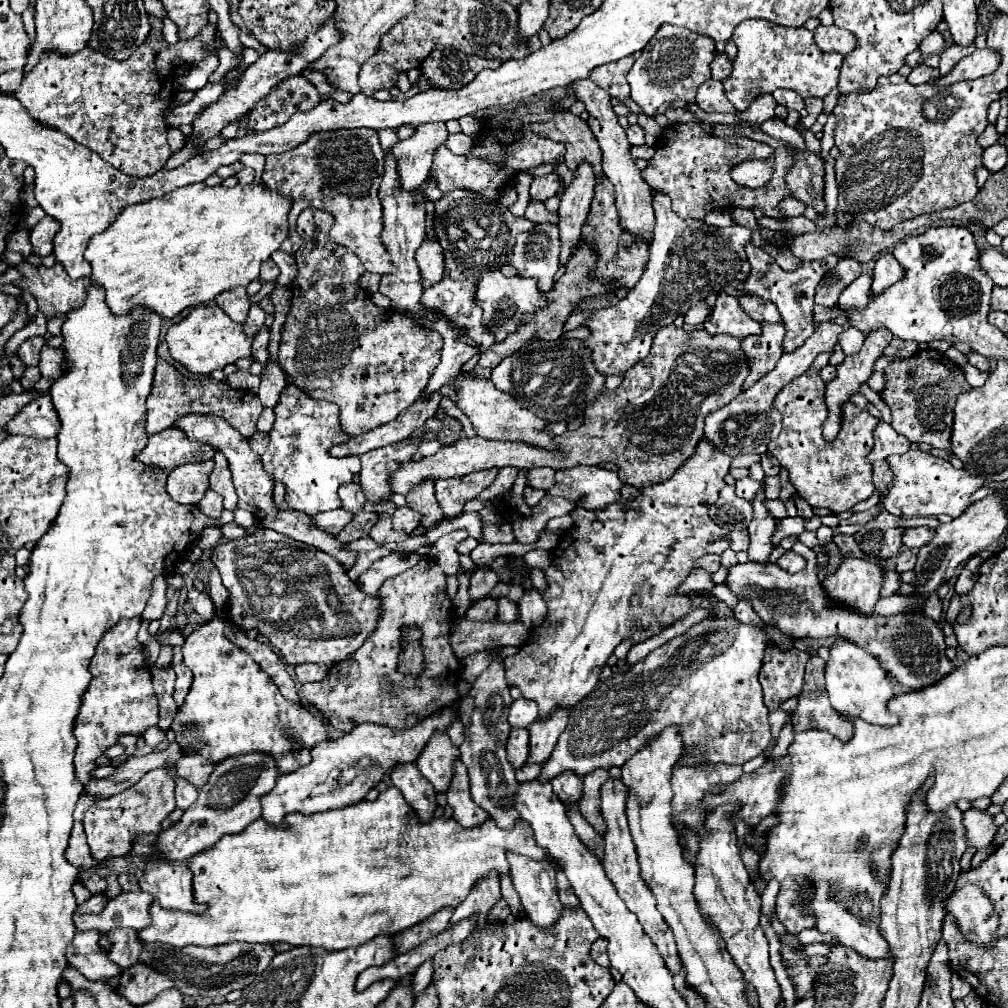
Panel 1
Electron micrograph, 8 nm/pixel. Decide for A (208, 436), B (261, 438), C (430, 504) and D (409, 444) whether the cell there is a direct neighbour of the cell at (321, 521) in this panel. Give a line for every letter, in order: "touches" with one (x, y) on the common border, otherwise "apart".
A: touches (322, 529)
B: apart
C: apart
D: apart

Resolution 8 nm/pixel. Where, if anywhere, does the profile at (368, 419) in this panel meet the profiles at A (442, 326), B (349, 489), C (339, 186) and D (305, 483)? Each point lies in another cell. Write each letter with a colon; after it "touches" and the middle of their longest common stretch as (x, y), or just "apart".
A: touches (440, 352)
B: apart
C: touches (328, 234)
D: touches (322, 400)

